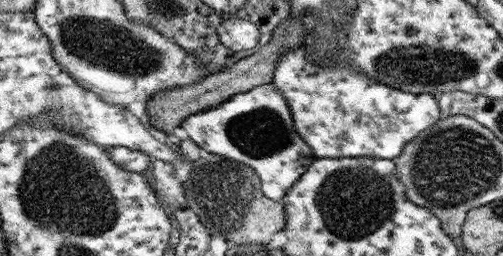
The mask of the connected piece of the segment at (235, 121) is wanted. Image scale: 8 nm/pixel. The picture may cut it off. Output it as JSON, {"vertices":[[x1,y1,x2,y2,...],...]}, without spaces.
{"vertices":[[272,82,230,96,225,102,197,114,190,114,181,126,205,153,225,156,251,166,262,178,266,197,273,201,281,202,315,160,314,150,295,128,289,102]]}

